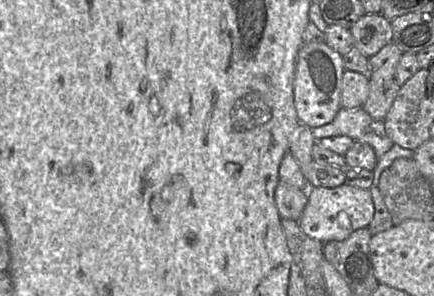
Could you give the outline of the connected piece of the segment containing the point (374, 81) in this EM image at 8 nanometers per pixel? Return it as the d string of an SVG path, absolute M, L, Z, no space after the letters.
M385 69L372 71L367 76L369 94L362 107L374 120L384 121L401 86Z

